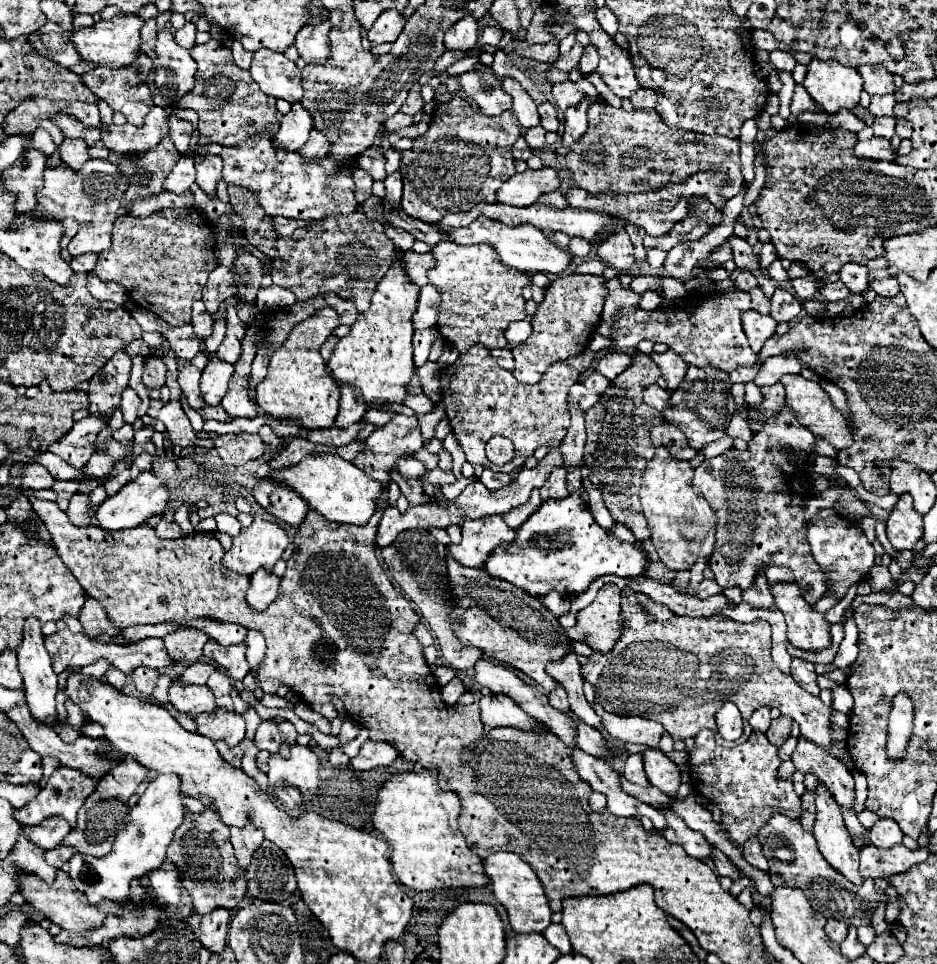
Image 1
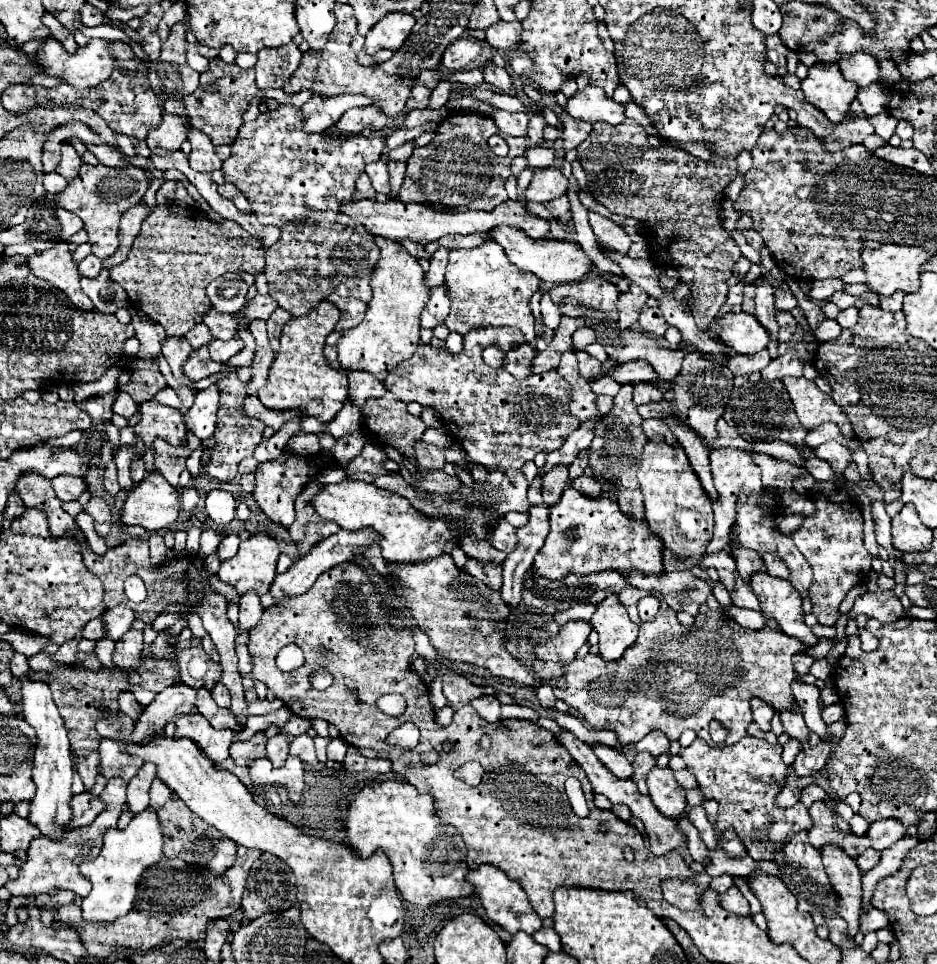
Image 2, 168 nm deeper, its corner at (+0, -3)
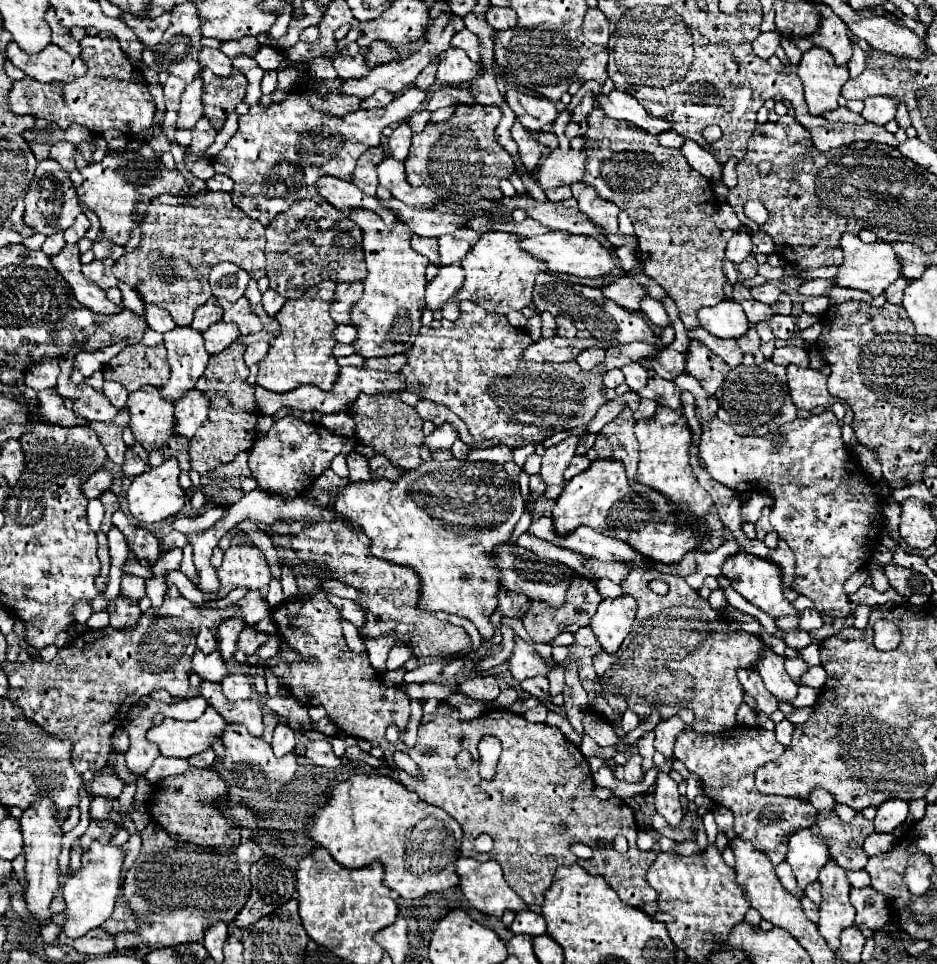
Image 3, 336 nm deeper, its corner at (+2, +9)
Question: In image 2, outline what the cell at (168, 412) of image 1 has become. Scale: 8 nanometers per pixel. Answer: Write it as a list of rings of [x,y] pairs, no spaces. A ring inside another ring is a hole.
[[[147,400],[139,406],[139,412],[141,420],[135,426],[135,432],[143,440],[145,448],[153,448],[153,440],[157,436],[173,446],[187,444],[187,428],[179,410],[157,404],[157,400]]]

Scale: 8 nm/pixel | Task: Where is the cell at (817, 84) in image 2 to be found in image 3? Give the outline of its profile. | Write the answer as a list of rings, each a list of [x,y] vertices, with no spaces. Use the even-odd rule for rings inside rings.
[[[819,46],[807,50],[797,66],[797,74],[805,86],[805,100],[811,114],[835,110],[841,88],[849,80],[849,68],[837,66],[833,56]]]

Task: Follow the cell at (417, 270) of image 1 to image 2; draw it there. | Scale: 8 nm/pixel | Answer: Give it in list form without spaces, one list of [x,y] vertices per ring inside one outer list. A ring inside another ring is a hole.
[[[439,248],[435,254],[433,254],[433,260],[431,260],[431,268],[425,276],[425,284],[429,288],[433,286],[441,286],[445,282],[445,266],[447,266],[447,260],[449,260],[449,248]]]

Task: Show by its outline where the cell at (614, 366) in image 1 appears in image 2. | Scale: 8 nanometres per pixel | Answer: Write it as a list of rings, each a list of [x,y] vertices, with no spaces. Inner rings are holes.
[[[633,360],[625,364],[617,364],[611,370],[611,376],[619,384],[637,384],[637,382],[661,382],[657,372],[647,360]]]

